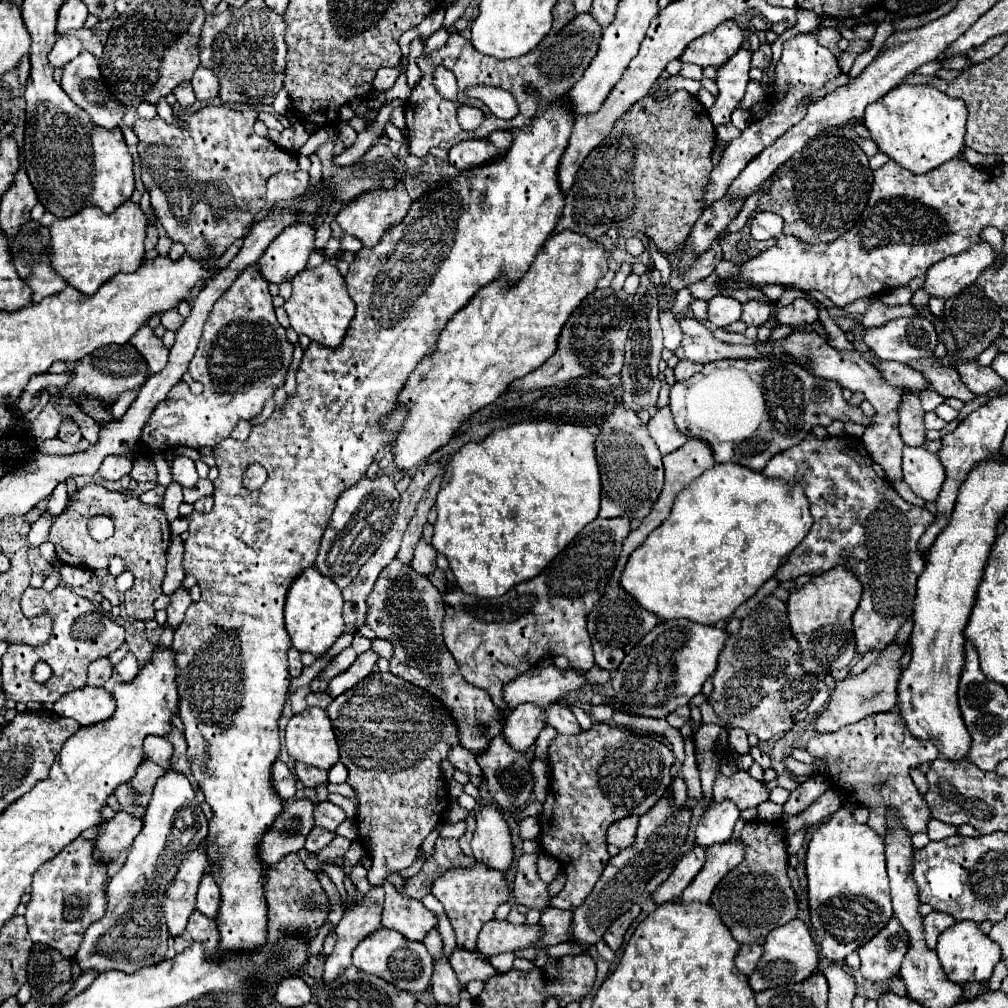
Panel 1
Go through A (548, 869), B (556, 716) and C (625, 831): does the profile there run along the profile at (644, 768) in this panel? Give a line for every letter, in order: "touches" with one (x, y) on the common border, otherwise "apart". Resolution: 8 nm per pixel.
A: touches (552, 857)
B: touches (569, 734)
C: touches (615, 821)

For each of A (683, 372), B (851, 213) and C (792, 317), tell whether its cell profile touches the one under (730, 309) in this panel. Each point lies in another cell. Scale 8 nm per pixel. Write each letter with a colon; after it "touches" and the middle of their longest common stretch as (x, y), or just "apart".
A: apart
B: apart
C: apart

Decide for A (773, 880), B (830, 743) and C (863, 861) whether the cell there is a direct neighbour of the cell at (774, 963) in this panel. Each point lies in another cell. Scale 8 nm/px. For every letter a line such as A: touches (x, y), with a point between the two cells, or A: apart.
A: touches (777, 927)
B: apart
C: touches (817, 949)

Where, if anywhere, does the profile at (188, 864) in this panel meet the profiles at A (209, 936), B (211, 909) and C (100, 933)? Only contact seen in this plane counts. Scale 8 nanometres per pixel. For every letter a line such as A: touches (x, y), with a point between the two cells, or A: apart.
A: touches (186, 924)
B: touches (197, 891)
C: touches (167, 887)

